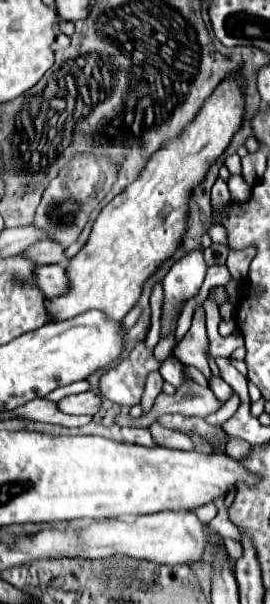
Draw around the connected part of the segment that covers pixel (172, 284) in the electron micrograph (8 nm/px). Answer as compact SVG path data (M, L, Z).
M191 250L171 266L167 276L163 278L165 304L161 316L161 336L165 336L175 326L173 316L177 312L177 306L187 298L197 296L205 272L207 272L207 262L203 250Z

